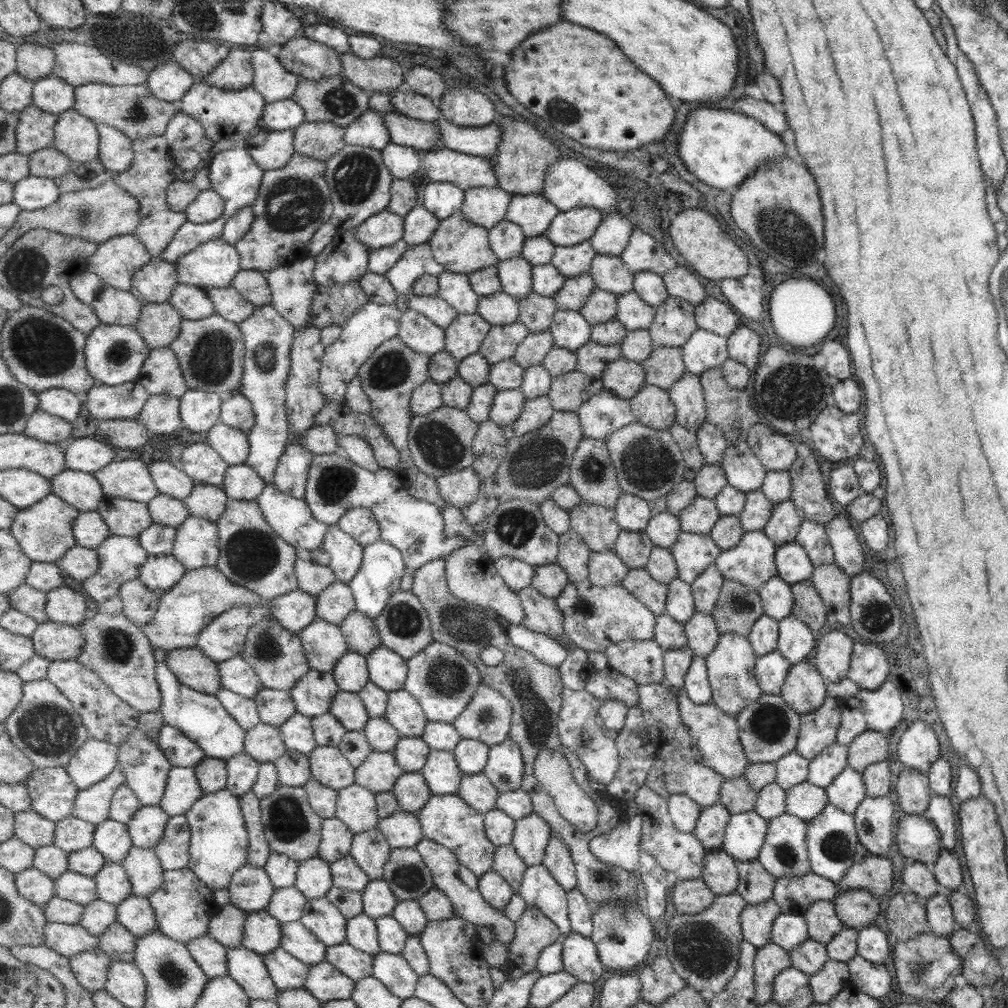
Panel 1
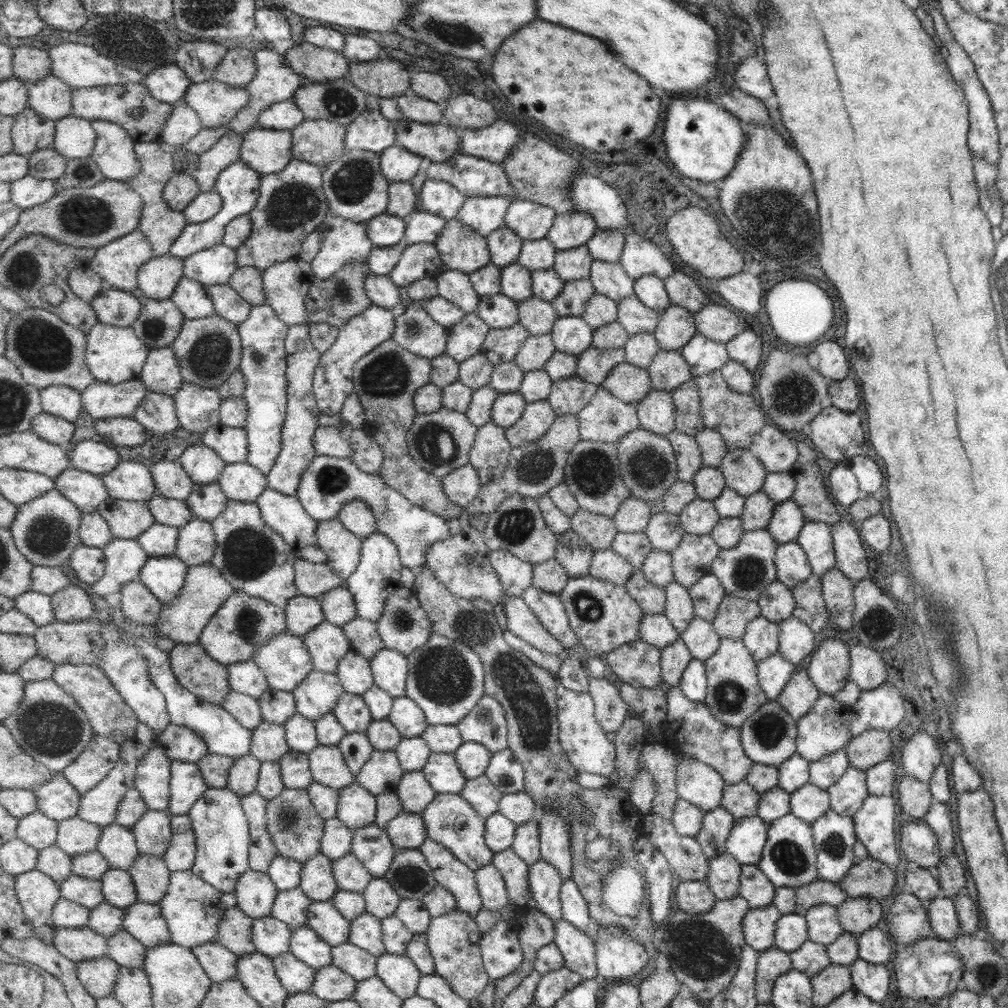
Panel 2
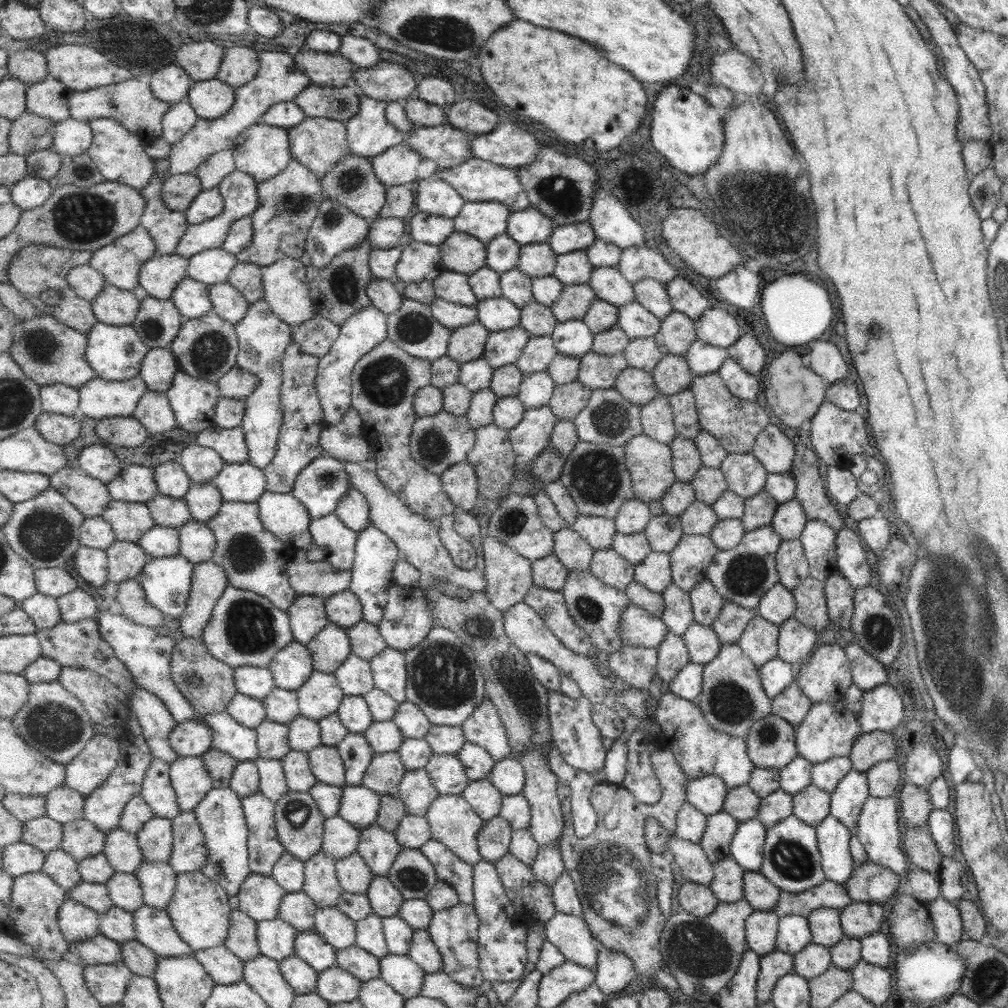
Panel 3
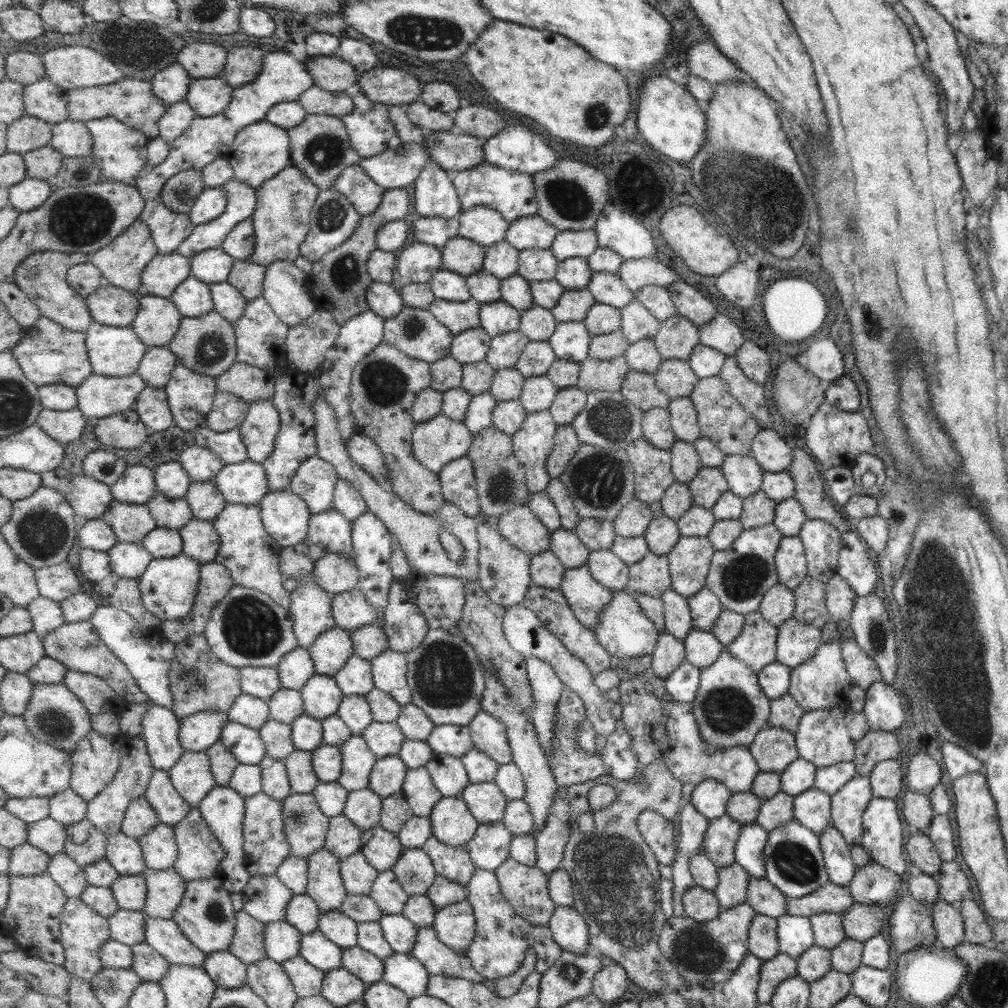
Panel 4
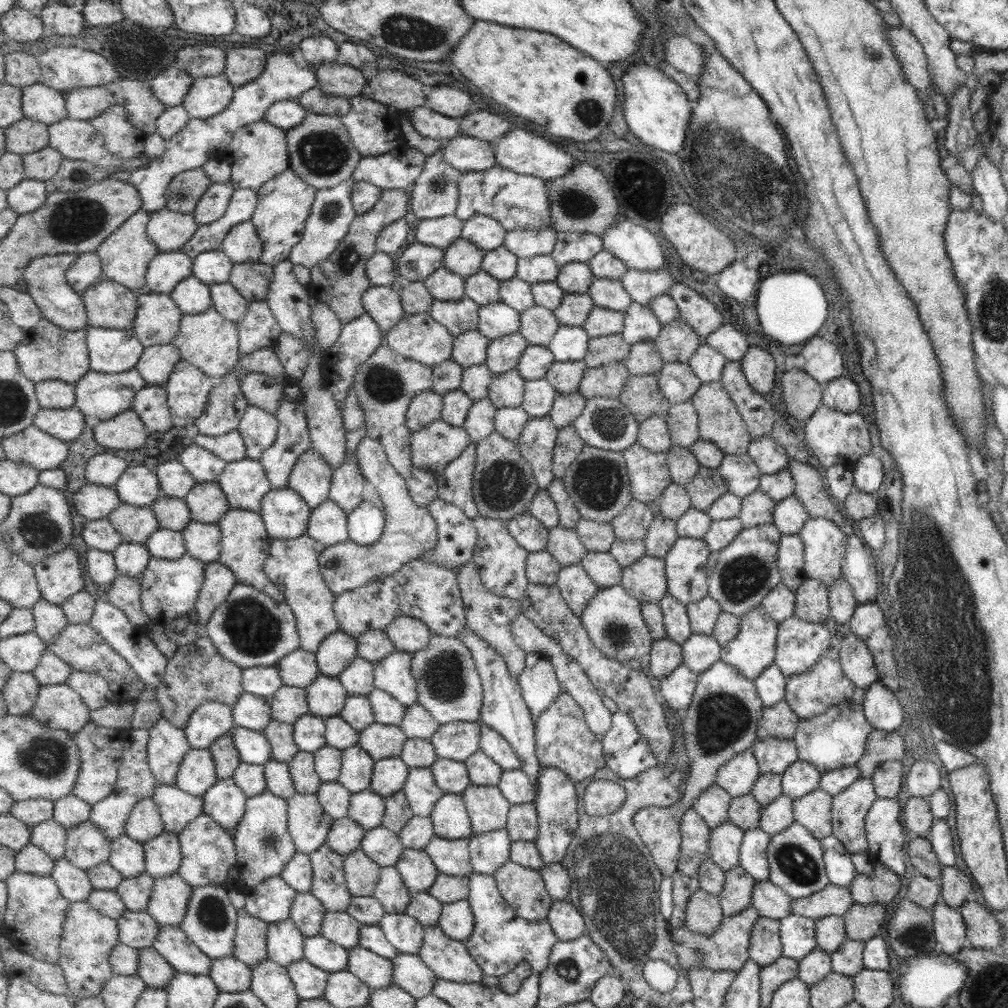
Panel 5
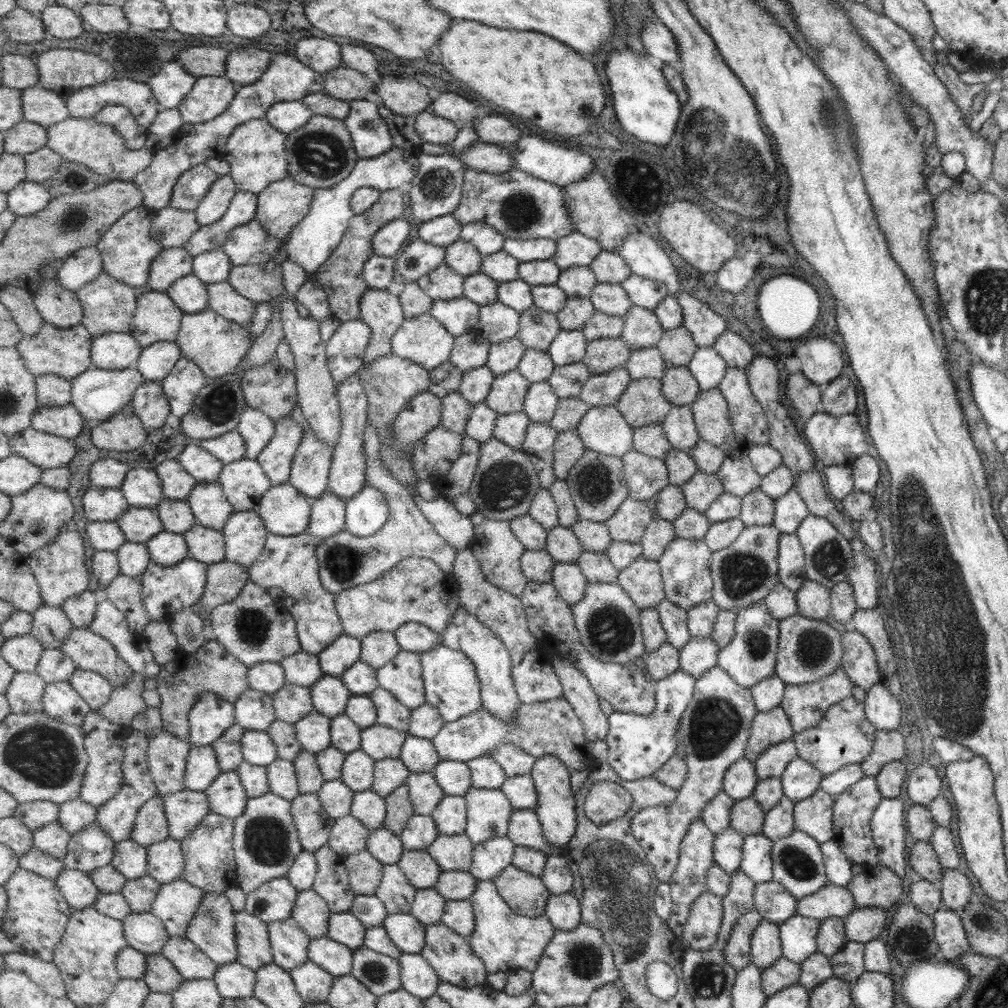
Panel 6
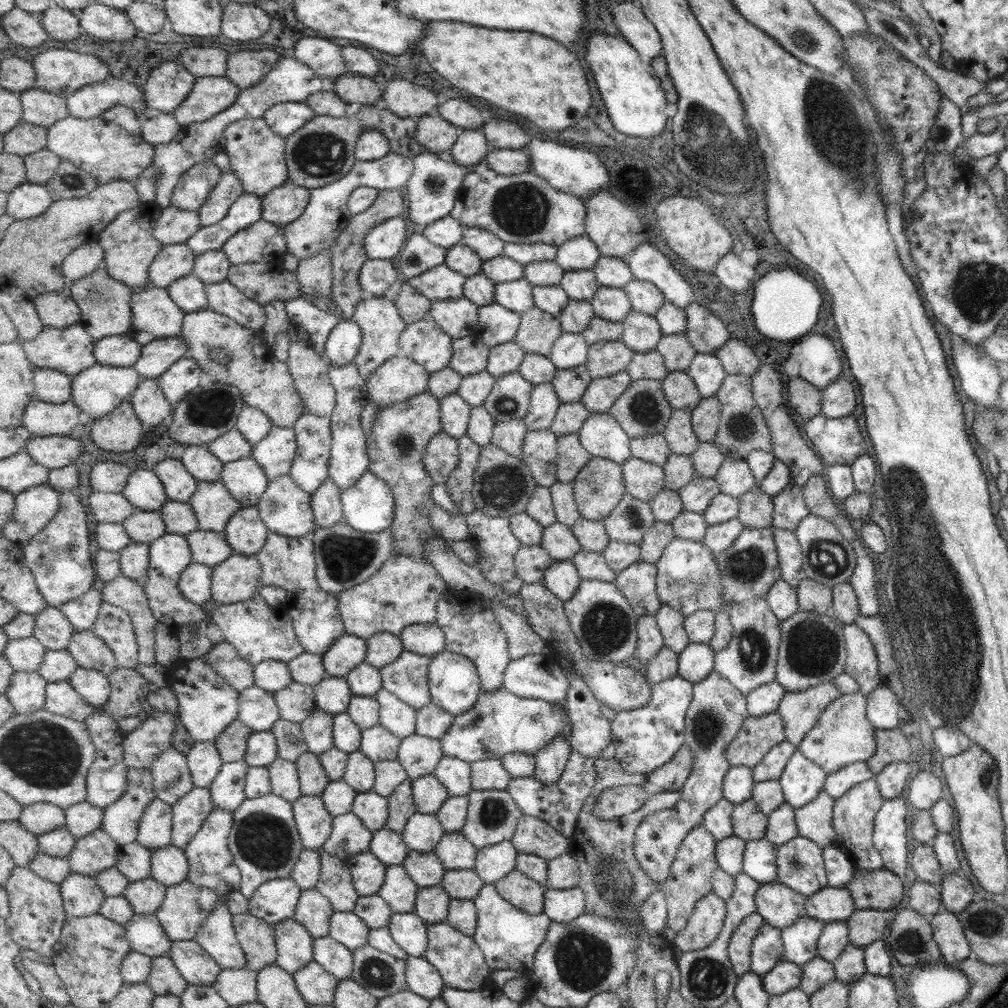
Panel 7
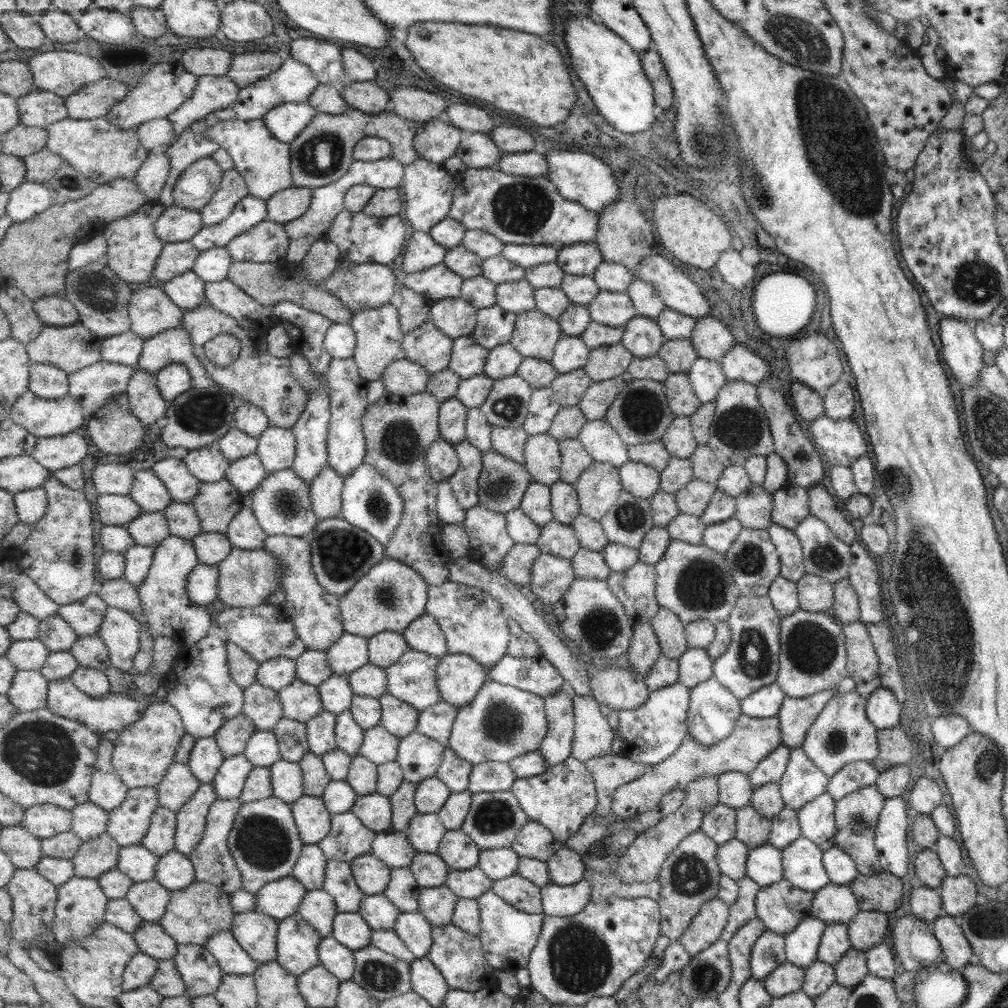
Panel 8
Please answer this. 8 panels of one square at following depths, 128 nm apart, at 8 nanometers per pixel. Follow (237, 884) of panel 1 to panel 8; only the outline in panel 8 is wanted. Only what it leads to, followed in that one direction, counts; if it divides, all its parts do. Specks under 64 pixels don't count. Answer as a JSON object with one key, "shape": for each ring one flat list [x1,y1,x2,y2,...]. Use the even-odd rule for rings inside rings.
{"shape":[[292,875,267,883,256,894,256,910,281,922,299,911,307,891]]}

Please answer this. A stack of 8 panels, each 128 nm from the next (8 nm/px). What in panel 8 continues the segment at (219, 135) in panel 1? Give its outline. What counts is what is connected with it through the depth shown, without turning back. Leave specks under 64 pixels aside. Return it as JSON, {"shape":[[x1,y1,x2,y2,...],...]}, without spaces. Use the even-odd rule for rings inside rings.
{"shape":[[205,75,198,77,198,88,194,94,175,113,169,121,179,136,194,122,202,121,217,110,229,109,239,99,241,87,229,76]]}

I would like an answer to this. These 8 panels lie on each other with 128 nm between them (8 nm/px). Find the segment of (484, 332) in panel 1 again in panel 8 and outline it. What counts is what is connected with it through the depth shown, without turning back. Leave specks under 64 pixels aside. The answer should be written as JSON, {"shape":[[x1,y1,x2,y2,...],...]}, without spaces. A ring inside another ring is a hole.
{"shape":[[473,336,455,339,454,353,449,369,454,370,462,379,471,378,484,372,490,349,479,344]]}

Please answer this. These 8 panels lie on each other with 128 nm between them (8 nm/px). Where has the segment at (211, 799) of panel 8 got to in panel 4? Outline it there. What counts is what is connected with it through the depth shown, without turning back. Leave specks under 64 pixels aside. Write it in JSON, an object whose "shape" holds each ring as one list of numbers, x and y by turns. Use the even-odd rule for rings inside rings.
{"shape":[[154,769,150,788,144,797,154,806,160,822,169,823,171,826,183,821,193,808,175,788,169,771,166,770]]}

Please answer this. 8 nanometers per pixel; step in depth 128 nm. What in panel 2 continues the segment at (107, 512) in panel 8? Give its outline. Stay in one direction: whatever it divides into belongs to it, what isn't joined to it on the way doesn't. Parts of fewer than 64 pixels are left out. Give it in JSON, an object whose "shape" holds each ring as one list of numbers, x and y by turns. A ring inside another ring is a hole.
{"shape":[[71,466,55,479,55,488,70,499,83,514,98,511,111,497,99,475,76,470]]}

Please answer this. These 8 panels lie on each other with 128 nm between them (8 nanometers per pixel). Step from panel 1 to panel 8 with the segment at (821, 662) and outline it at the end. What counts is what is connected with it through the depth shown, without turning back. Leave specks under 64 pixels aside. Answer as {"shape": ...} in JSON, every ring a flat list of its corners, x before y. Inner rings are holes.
{"shape":[[825,689,807,697,784,696,777,714,781,744,799,748,805,732,833,694,834,690]]}

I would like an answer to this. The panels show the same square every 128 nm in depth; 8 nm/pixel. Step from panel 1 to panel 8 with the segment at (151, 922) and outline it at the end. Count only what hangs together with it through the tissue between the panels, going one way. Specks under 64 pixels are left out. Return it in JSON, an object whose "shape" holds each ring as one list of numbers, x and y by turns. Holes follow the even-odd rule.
{"shape":[[178,944,174,961,189,988,187,996,215,994,222,985,225,972,205,945]]}

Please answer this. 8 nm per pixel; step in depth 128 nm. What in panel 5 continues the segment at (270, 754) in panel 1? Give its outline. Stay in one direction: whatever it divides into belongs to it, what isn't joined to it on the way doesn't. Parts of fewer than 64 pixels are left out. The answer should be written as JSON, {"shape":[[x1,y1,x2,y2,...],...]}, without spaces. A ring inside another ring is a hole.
{"shape":[[274,720,262,730,262,733,270,740,275,760,290,763,299,753,300,748,294,739,294,725]]}

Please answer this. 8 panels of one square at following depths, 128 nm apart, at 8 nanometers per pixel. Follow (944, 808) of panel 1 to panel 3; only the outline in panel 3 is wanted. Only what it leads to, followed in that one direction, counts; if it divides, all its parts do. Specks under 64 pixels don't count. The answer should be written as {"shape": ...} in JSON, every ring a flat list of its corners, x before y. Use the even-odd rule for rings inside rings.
{"shape":[[931,809,925,828,931,835,941,857,951,856,955,850,953,844,953,818,946,809]]}

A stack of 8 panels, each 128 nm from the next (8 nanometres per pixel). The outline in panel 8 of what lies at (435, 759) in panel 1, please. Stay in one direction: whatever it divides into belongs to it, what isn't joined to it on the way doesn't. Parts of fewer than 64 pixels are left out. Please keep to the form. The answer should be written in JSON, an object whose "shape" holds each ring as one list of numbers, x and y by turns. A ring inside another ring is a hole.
{"shape":[[448,747,436,776,443,779,452,792,461,793,470,790,470,776,473,768,474,765,463,760,458,754,455,754,454,750,451,750,451,747]]}

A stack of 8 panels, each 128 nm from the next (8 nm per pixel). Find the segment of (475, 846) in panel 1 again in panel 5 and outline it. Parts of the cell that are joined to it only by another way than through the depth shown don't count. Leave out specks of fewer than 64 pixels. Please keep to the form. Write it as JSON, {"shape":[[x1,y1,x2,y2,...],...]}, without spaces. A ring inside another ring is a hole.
{"shape":[[445,793,430,817,438,837,459,840,474,834,470,811,467,810,462,795]]}

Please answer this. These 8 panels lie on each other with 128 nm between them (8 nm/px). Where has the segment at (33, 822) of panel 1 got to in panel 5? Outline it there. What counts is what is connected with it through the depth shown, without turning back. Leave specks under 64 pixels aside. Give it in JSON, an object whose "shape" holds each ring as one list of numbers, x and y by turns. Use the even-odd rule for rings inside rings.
{"shape":[[54,818,31,827,31,844,39,846,51,855,51,858,60,859,66,856,68,830]]}

